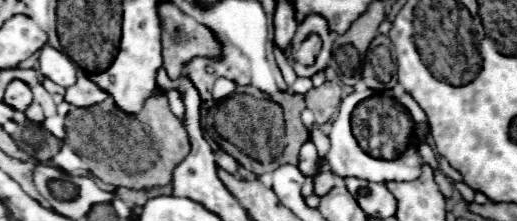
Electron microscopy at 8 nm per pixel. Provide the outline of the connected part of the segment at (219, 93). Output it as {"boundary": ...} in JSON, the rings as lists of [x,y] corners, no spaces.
{"boundary":[[[219,78],[215,82],[215,88],[213,88],[213,98],[215,100],[223,100],[223,98],[231,96],[233,92],[235,92],[235,84],[231,80],[227,80],[227,78]]]}

